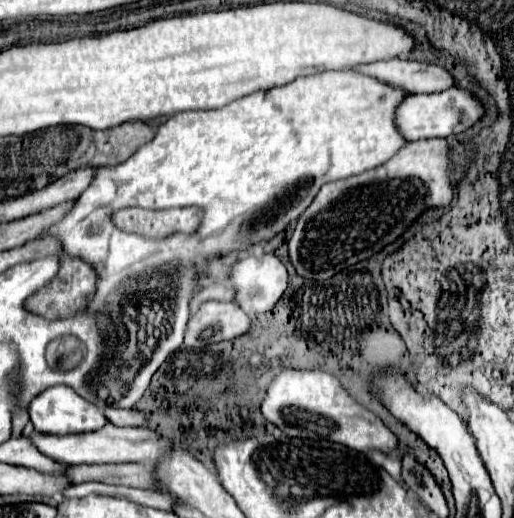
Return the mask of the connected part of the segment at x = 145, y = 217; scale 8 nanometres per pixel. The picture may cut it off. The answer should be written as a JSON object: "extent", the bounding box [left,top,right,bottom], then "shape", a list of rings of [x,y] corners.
{"extent":[116,208,200,236],"shape":[[[128,208],[116,214],[116,226],[122,230],[134,230],[146,236],[164,236],[170,232],[192,232],[200,222],[198,208],[174,208],[174,210],[140,210]]]}

